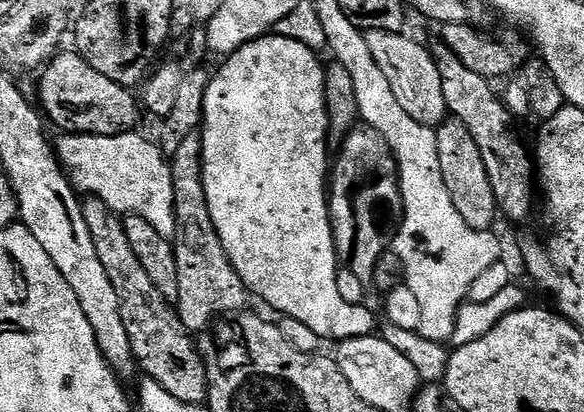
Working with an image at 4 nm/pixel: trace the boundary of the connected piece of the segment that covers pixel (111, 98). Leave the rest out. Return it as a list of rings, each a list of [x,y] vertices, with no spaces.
[[[77,51],[59,52],[47,61],[38,81],[38,97],[42,100],[41,112],[45,120],[67,133],[91,133],[97,137],[111,137],[133,130],[140,113],[140,101],[127,86],[112,83],[100,75]]]

